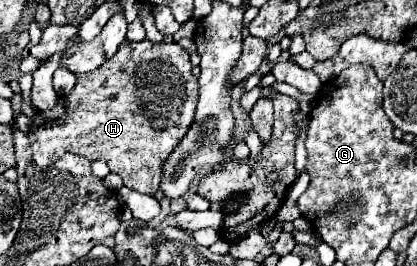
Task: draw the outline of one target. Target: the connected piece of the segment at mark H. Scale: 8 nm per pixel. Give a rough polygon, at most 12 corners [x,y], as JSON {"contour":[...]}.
{"contour":[[124,41],[38,111],[32,159],[156,195],[198,103],[178,43]]}

